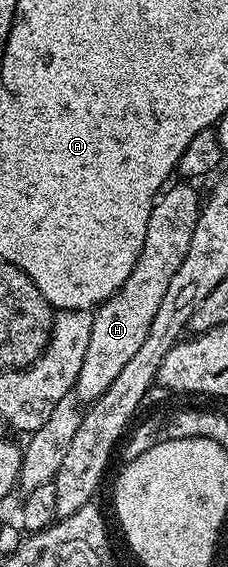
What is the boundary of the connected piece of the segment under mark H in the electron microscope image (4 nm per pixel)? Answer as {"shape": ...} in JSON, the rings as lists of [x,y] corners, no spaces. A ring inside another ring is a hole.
{"shape":[[[187,181],[177,183],[177,186],[169,185],[152,203],[146,240],[134,264],[134,272],[130,272],[126,284],[122,284],[118,293],[95,307],[86,360],[82,360],[82,372],[78,372],[74,387],[75,397],[81,403],[91,404],[102,397],[134,352],[142,348],[146,332],[150,332],[150,324],[154,324],[154,316],[162,305],[162,296],[166,296],[166,288],[170,280],[174,280],[174,272],[178,272],[182,260],[186,260],[186,252],[190,252],[190,240],[198,224],[202,194],[200,198],[199,192],[192,187],[195,185]]]}

